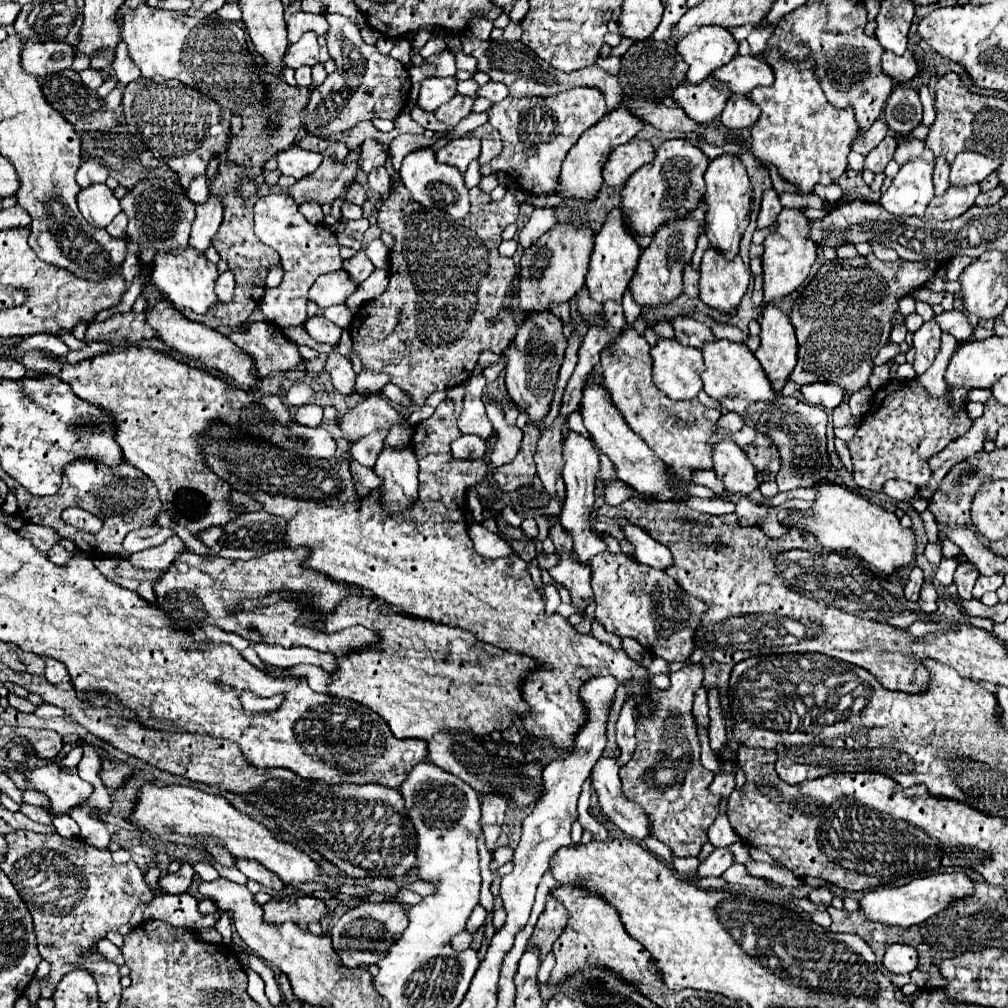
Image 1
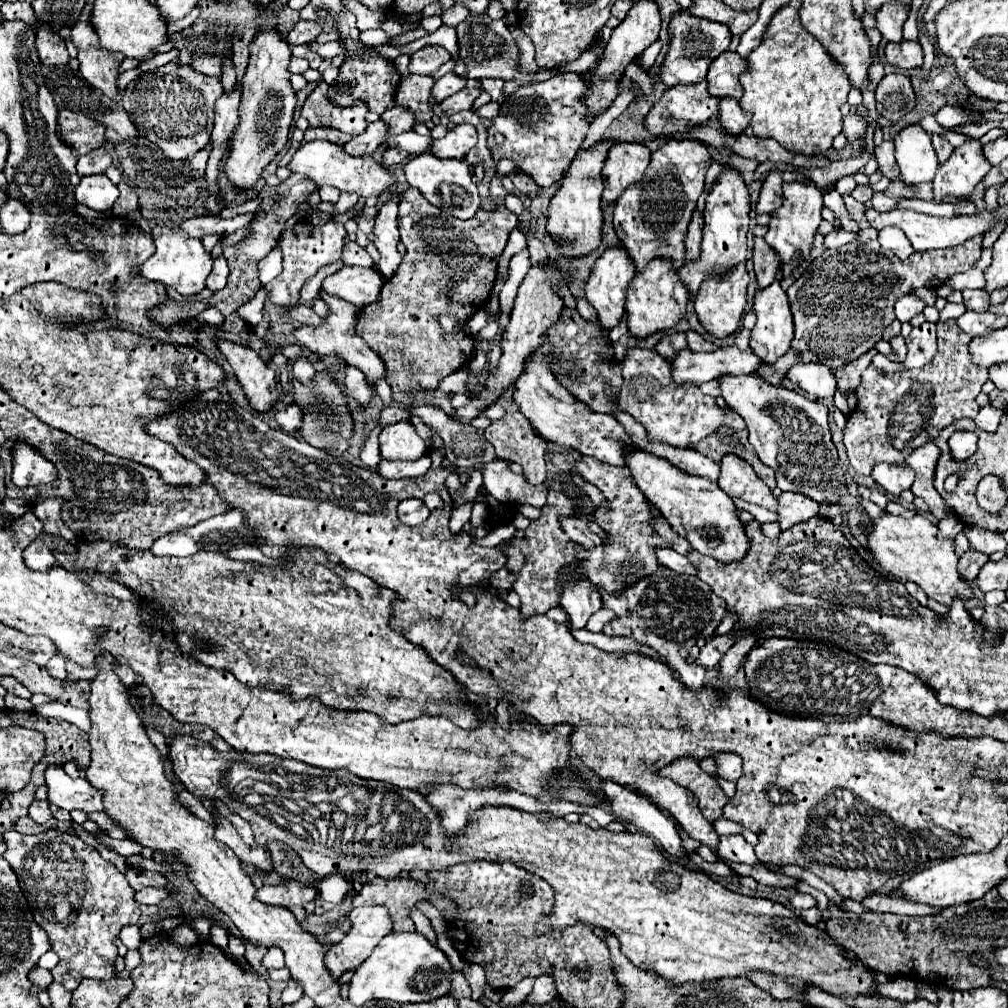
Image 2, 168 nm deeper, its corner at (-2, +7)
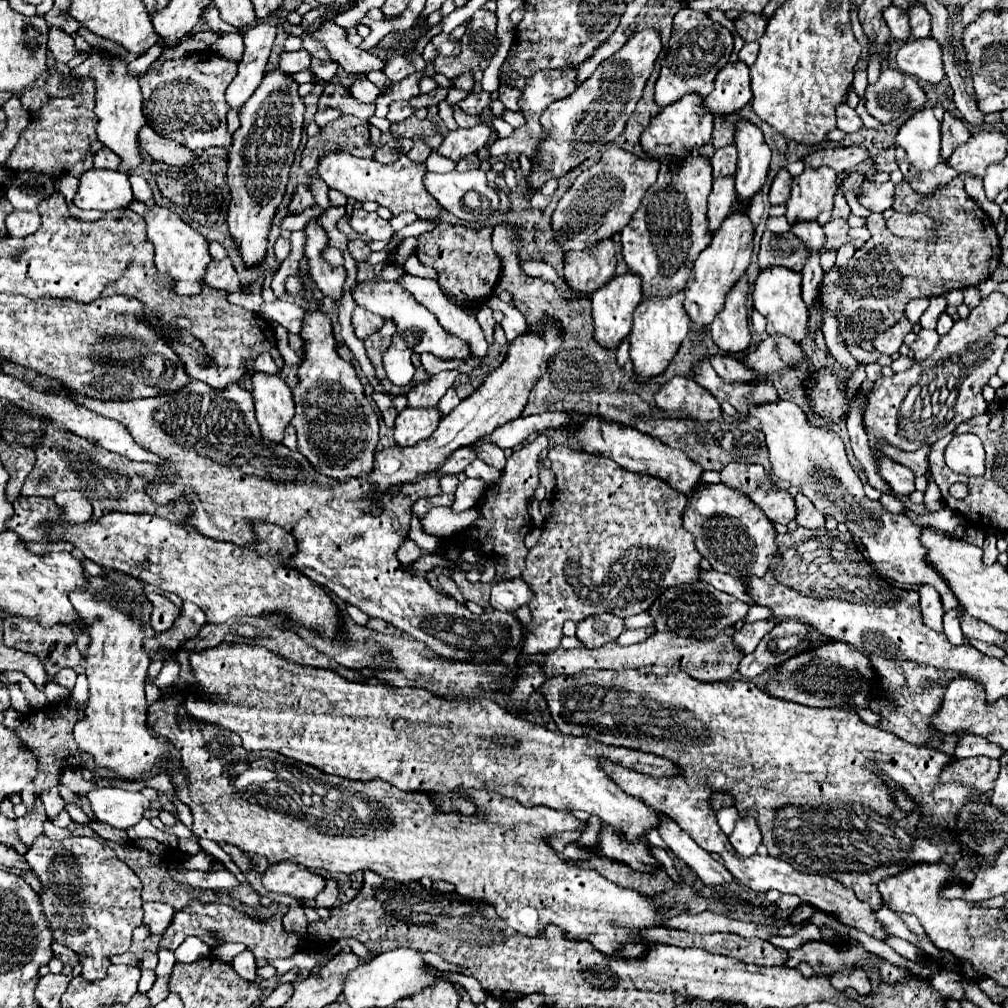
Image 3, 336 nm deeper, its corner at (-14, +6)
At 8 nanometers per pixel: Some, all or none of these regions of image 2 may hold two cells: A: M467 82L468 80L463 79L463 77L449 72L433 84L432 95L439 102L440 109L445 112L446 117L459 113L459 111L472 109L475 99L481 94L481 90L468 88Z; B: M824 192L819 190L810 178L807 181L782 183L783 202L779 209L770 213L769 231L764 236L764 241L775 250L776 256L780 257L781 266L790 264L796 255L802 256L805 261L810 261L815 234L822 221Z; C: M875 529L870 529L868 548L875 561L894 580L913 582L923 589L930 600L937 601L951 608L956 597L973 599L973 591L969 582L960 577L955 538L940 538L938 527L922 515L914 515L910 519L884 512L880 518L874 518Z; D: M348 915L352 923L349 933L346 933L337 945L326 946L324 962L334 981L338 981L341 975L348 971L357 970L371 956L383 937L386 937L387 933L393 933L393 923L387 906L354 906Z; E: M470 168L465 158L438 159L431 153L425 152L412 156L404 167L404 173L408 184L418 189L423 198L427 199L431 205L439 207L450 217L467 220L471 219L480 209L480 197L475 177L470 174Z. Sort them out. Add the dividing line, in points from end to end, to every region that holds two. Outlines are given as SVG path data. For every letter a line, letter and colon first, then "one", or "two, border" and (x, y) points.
A: two, border (466, 86), (445, 97), (439, 103)
B: one
C: one
D: one
E: one

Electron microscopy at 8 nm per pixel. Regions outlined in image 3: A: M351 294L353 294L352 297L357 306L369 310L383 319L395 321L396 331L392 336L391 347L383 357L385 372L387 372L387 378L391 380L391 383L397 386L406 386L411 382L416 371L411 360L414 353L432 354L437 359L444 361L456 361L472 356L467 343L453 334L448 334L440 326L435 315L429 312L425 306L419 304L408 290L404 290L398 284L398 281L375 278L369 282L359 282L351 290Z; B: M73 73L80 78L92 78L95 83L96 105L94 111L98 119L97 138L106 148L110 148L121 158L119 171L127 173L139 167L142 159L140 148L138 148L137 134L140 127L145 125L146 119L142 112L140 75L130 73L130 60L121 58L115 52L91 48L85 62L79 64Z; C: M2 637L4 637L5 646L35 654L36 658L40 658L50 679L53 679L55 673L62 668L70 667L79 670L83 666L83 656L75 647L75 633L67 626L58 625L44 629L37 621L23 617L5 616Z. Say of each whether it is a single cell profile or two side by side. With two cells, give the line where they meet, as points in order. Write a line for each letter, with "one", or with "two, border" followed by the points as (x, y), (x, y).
A: one
B: one
C: one

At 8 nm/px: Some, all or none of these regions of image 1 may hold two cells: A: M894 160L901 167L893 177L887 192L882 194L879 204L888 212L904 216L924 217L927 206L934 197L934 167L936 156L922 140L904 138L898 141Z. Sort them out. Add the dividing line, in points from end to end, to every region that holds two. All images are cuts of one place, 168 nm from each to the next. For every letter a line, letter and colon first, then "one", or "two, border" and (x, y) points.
A: two, border (900, 166), (911, 159), (922, 158), (933, 167)

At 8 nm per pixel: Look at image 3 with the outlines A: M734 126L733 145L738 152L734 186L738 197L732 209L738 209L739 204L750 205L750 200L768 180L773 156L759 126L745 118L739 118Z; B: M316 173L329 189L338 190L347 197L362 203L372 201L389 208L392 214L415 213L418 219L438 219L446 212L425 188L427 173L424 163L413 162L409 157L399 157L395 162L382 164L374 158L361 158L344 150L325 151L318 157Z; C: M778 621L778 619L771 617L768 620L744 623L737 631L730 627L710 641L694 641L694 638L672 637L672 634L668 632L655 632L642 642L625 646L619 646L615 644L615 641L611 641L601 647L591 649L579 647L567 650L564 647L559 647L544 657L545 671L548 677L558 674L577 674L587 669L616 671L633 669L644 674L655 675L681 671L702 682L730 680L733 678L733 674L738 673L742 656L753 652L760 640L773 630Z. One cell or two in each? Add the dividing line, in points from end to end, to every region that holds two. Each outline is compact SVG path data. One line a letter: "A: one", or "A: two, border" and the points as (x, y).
A: one
B: one
C: two, border (736, 631), (732, 635), (732, 642), (734, 649), (742, 655)

